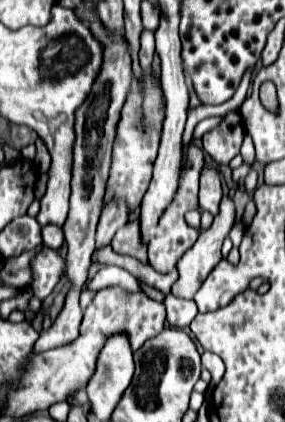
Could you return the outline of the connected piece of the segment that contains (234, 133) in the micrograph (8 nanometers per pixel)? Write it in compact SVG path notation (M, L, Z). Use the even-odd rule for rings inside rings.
M230 112L224 116L220 126L202 136L202 146L212 160L228 164L240 152L242 138L244 138L242 118L238 112Z

